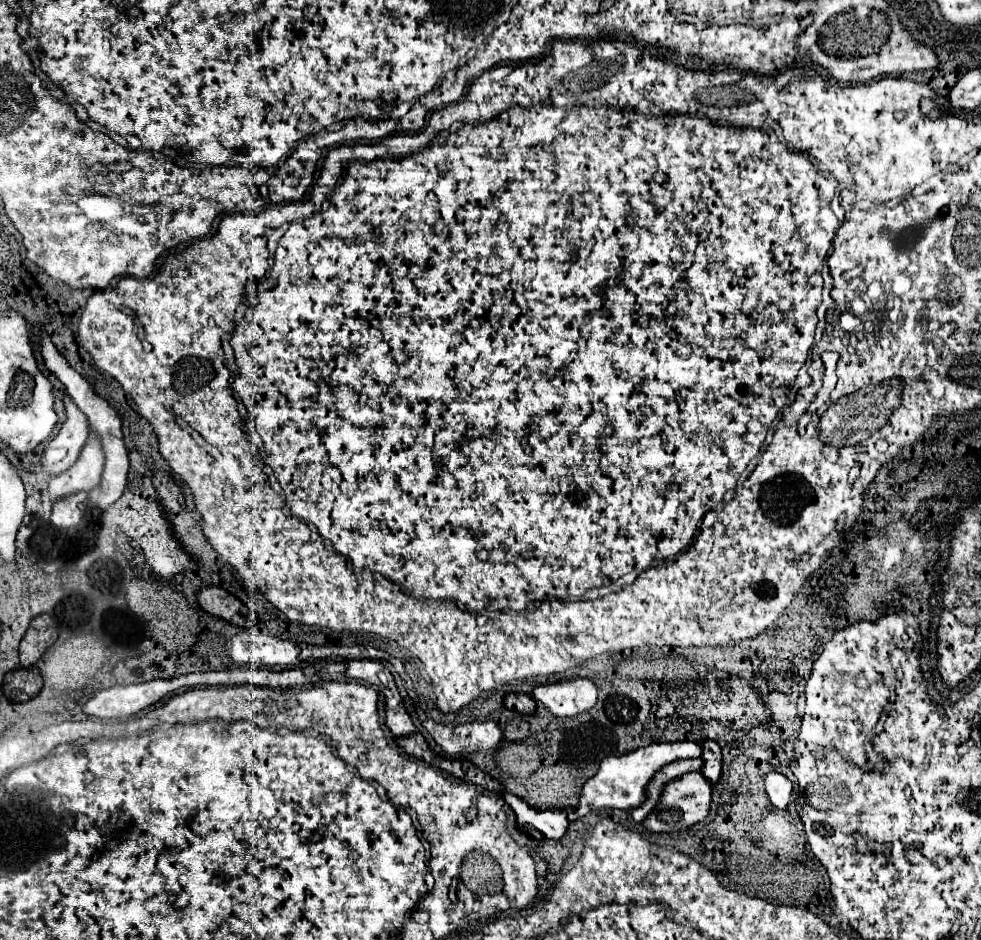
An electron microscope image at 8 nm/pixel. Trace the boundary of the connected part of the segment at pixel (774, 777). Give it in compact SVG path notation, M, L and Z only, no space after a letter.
M771 771L767 777L765 777L765 791L771 799L771 803L777 807L777 809L787 809L789 803L791 803L791 793L793 793L793 783L777 773L777 771Z

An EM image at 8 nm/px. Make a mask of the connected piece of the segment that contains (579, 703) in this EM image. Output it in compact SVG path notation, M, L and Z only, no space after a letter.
M571 679L567 683L533 687L533 697L555 717L575 717L597 703L597 687L589 679Z

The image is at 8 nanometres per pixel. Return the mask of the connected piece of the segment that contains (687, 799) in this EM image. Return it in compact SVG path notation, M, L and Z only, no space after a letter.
M687 773L685 777L679 777L677 781L671 781L665 787L659 809L655 809L647 817L647 821L643 821L643 825L647 831L653 831L653 833L675 833L681 829L689 829L705 821L705 817L711 811L711 799L713 799L713 787L709 785L709 781L705 781L701 773Z

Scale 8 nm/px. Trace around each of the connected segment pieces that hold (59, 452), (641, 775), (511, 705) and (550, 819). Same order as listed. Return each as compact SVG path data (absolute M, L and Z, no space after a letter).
M65 397L65 411L67 411L67 421L59 429L57 437L53 437L45 445L45 451L41 455L41 463L51 477L71 469L89 439L89 427L85 415L81 415L77 405L69 397Z
M681 741L681 743L653 743L649 747L641 747L641 749L635 749L627 755L621 755L621 757L605 757L601 761L601 767L597 771L595 777L591 777L585 785L583 785L583 791L581 791L581 803L577 807L577 815L583 817L587 815L589 811L593 809L623 809L623 811L629 811L629 809L635 809L639 805L645 803L647 799L647 785L649 781L653 779L653 775L673 763L673 761L679 761L679 759L693 759L693 757L701 757L701 745L697 743L691 743L691 741Z
M507 695L505 697L505 707L509 711L519 713L519 715L535 715L537 713L535 701L527 695Z
M505 793L503 799L511 805L517 815L517 825L527 835L541 841L559 841L569 829L569 819L565 811L537 811L525 805L519 797Z

